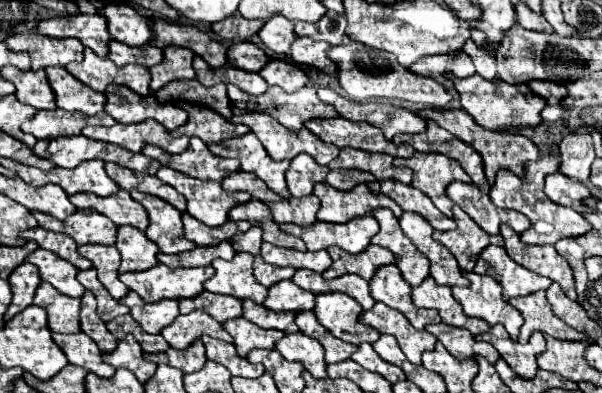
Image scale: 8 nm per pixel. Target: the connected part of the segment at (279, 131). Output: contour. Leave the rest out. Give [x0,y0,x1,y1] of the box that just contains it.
[230,111,340,165]

